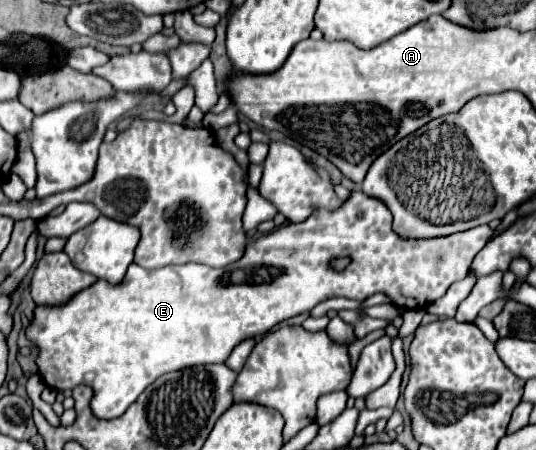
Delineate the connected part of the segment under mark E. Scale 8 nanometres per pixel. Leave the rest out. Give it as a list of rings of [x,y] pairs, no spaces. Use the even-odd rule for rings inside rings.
[[[352,191],[350,199],[334,211],[314,209],[306,221],[286,223],[272,233],[254,239],[246,245],[244,257],[232,265],[214,269],[200,263],[184,263],[144,269],[132,263],[118,285],[98,281],[72,297],[66,305],[52,309],[36,307],[34,321],[26,329],[26,335],[38,347],[36,365],[44,383],[58,391],[74,389],[76,385],[90,385],[94,389],[90,405],[92,413],[100,419],[116,419],[124,415],[136,397],[140,397],[140,393],[162,373],[194,365],[224,363],[240,341],[260,337],[274,325],[300,313],[308,313],[326,299],[346,297],[364,301],[376,293],[384,293],[398,309],[424,309],[440,299],[452,283],[468,275],[474,255],[496,235],[496,229],[482,225],[448,237],[402,239],[392,229],[392,213],[384,201],[368,195],[358,201],[356,195],[358,191]],[[344,255],[350,255],[352,263],[342,271],[332,269],[332,259]],[[420,257],[424,257],[424,273],[420,273]],[[272,267],[280,269],[276,279],[268,273]],[[236,269],[242,269],[246,279],[242,283],[224,283],[222,279]]]

